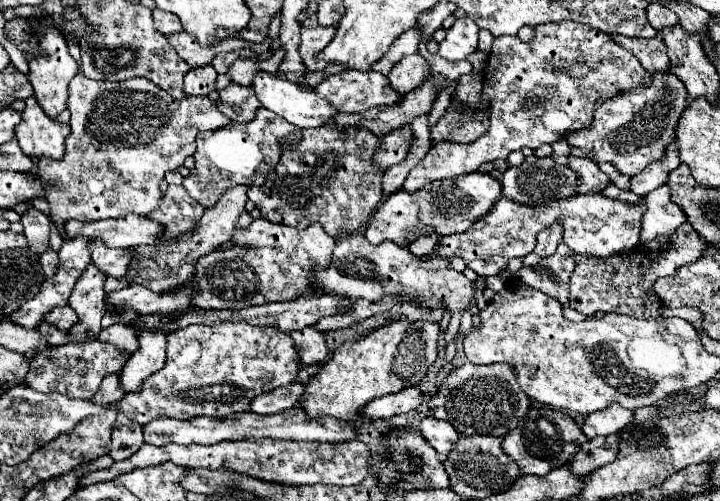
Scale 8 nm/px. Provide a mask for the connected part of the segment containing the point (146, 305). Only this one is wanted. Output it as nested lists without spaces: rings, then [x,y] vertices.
[[[194,277],[188,281],[186,289],[178,289],[178,293],[154,293],[142,285],[132,285],[110,293],[106,301],[120,309],[136,309],[140,315],[172,313],[190,307],[190,285],[194,285]]]

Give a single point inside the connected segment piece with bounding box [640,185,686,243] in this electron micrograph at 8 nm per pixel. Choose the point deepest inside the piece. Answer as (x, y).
(662, 218)

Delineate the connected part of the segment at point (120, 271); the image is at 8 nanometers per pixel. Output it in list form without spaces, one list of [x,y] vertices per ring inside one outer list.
[[[94,241],[92,249],[92,263],[102,269],[102,273],[112,277],[124,277],[128,273],[132,251],[130,249],[110,249],[102,245],[102,241]]]

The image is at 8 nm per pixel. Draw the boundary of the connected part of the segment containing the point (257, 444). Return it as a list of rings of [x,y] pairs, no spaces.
[[[242,439],[242,441],[222,441],[216,445],[162,445],[154,447],[144,443],[134,457],[126,461],[116,461],[108,469],[92,471],[82,477],[80,485],[92,485],[98,481],[112,481],[122,473],[130,473],[138,467],[152,467],[158,463],[172,461],[182,467],[206,467],[206,469],[230,469],[236,473],[250,475],[262,481],[276,481],[288,485],[358,485],[368,475],[368,447],[354,439],[342,445],[318,443],[318,441],[280,441],[280,439]]]

